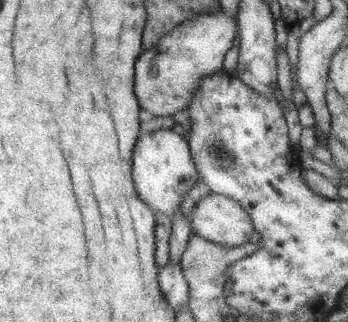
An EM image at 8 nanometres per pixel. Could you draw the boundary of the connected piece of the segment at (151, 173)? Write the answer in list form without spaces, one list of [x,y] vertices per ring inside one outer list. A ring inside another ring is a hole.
[[[172,129],[141,133],[132,157],[132,178],[137,195],[151,210],[174,217],[185,193],[200,182],[188,141]]]

